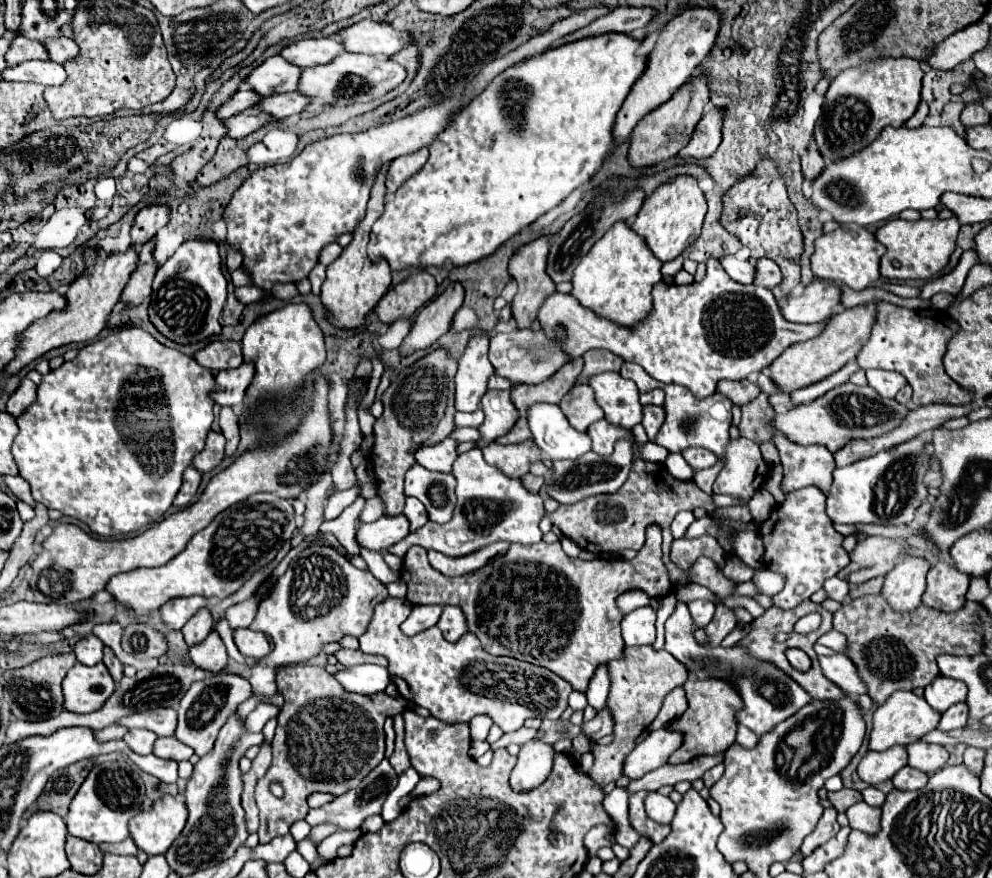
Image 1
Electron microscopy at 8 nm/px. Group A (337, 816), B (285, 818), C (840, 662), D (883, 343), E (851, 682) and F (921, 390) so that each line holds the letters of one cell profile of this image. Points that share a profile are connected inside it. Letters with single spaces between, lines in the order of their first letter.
A
B
C E
D F

